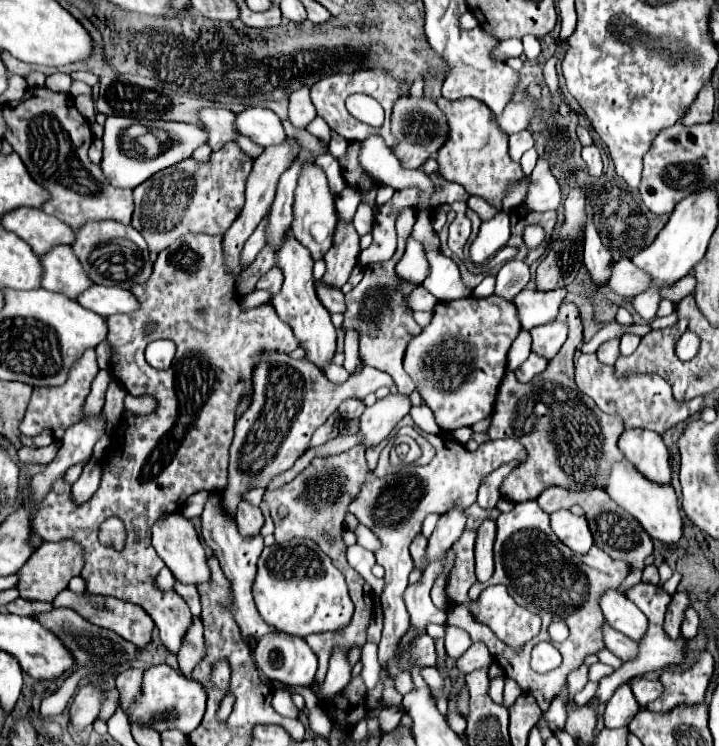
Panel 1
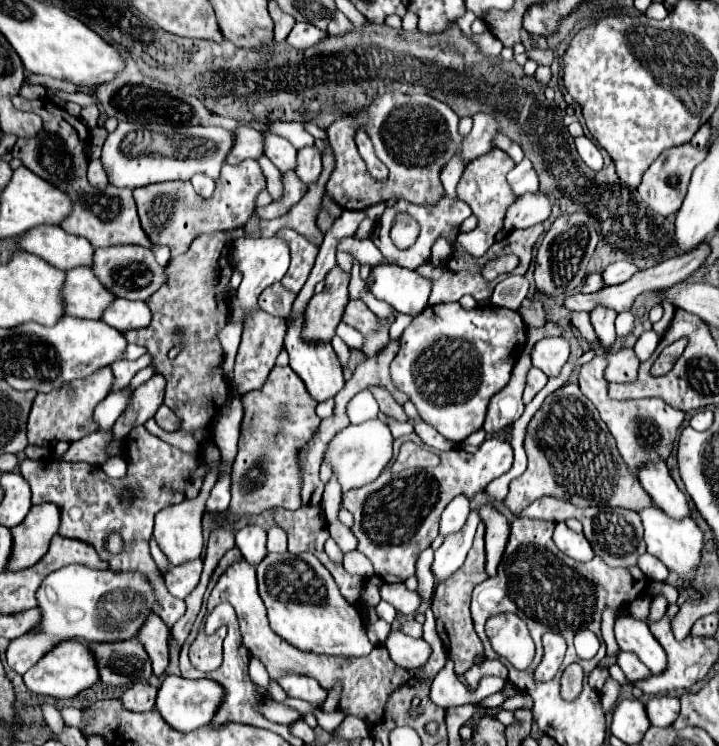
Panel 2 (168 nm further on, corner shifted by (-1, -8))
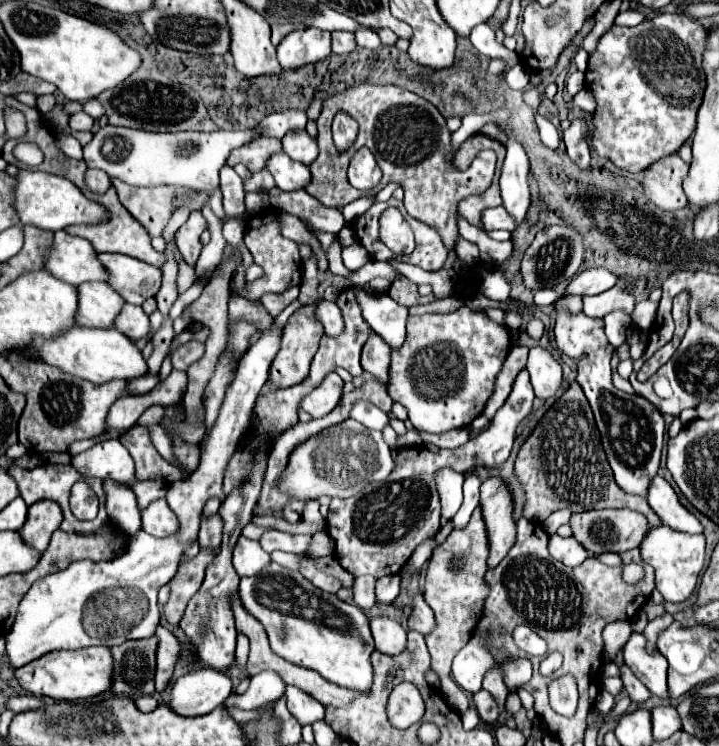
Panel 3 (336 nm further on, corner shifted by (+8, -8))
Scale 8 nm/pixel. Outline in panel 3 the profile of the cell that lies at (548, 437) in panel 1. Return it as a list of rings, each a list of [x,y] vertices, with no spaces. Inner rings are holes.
[[[571,383],[571,387],[561,395],[561,399],[557,399],[557,403],[545,413],[535,431],[523,443],[515,461],[515,475],[527,491],[523,517],[533,523],[543,523],[553,511],[563,507],[569,507],[573,513],[627,507],[643,513],[651,527],[661,525],[661,519],[657,519],[653,509],[649,509],[645,497],[627,495],[617,487],[601,447],[601,437],[597,433],[589,401],[579,383]]]

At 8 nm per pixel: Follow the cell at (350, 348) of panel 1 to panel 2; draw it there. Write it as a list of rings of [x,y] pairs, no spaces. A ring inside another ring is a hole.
[[[340,323],[336,333],[344,339],[344,342],[350,349],[360,350],[364,343],[364,335],[360,331],[356,331],[354,327],[348,327],[346,323]]]

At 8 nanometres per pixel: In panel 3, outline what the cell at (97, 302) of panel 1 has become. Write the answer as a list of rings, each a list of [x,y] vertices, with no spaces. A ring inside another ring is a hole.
[[[125,303],[123,311],[119,313],[115,321],[115,329],[133,341],[139,341],[151,333],[151,321],[141,307]]]

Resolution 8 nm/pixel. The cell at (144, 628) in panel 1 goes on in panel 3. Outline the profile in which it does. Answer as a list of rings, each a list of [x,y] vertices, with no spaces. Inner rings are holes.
[[[159,627],[157,633],[159,637],[159,649],[157,649],[157,673],[155,673],[155,687],[157,693],[163,693],[171,681],[173,669],[177,665],[179,653],[181,653],[181,643],[179,639],[165,627]]]

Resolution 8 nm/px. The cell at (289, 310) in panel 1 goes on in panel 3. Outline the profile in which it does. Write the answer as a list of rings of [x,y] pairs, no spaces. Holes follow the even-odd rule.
[[[329,373],[323,379],[323,383],[301,401],[301,407],[313,419],[319,419],[337,407],[337,403],[341,401],[341,393],[343,393],[343,379],[337,373]]]

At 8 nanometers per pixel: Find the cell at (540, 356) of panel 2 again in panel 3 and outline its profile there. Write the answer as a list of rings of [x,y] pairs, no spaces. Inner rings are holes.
[[[533,347],[529,351],[527,371],[531,375],[531,385],[535,389],[535,397],[545,401],[557,393],[561,387],[561,365],[559,361],[543,347]]]

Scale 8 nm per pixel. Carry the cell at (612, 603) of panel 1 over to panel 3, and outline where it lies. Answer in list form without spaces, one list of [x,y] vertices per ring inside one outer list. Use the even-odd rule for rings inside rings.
[[[633,633],[629,637],[629,641],[625,643],[623,651],[623,661],[625,665],[633,671],[633,675],[637,675],[637,679],[641,679],[641,683],[645,683],[645,687],[661,697],[661,699],[669,699],[669,689],[667,689],[667,663],[665,657],[655,653],[651,655],[647,651],[647,641],[641,633]]]

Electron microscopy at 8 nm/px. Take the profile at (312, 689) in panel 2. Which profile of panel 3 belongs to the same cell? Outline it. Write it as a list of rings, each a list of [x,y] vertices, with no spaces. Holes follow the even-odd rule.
[[[289,685],[285,691],[285,697],[287,697],[287,707],[289,707],[291,715],[301,725],[313,725],[315,721],[321,721],[325,717],[325,707],[301,689]]]

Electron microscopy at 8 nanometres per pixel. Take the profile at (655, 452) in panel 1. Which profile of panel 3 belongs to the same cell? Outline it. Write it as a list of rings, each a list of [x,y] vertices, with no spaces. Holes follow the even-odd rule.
[[[657,475],[651,481],[647,501],[651,509],[659,515],[663,525],[683,533],[703,533],[703,525],[699,523],[699,519],[679,503],[677,493],[663,477]]]

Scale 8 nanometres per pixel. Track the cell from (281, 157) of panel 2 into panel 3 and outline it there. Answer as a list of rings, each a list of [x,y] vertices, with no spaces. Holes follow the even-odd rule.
[[[277,153],[269,159],[267,169],[271,171],[271,175],[275,177],[275,183],[281,191],[297,191],[297,189],[305,189],[309,185],[311,173],[309,167],[305,167],[303,163],[293,161],[289,155],[285,153]]]

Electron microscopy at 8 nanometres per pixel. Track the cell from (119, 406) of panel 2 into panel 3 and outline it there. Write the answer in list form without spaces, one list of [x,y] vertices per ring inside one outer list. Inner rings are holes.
[[[159,373],[157,375],[147,375],[147,377],[139,377],[139,379],[131,379],[129,381],[129,391],[135,393],[135,395],[141,395],[141,393],[149,393],[151,389],[155,389],[159,385],[161,377]]]

